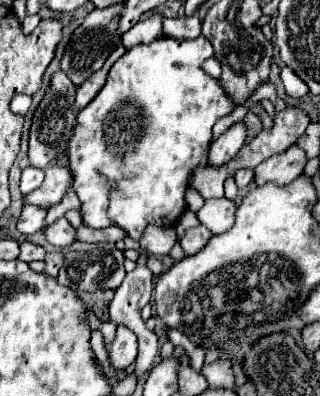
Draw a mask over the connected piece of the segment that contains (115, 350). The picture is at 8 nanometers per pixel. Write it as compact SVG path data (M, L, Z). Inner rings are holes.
M117 325L113 343L109 345L109 365L115 371L125 371L135 363L137 357L137 337L125 325Z

